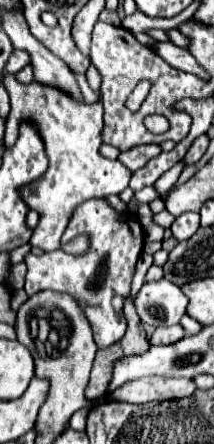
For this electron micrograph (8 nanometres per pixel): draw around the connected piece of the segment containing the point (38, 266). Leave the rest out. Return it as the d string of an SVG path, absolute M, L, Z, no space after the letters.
M103 199L85 201L75 209L61 237L61 244L65 245L75 235L87 233L91 237L89 253L77 257L77 255L65 253L63 249L57 249L57 251L49 251L43 255L29 253L25 257L27 295L33 295L43 289L53 289L53 291L63 291L75 297L91 323L95 343L99 349L111 347L127 331L123 303L127 299L127 293L131 291L131 279L135 275L135 265L139 261L139 255L145 243L143 227L141 223L137 223L137 217L131 213L131 227L127 219L129 219L127 213L115 213Z

